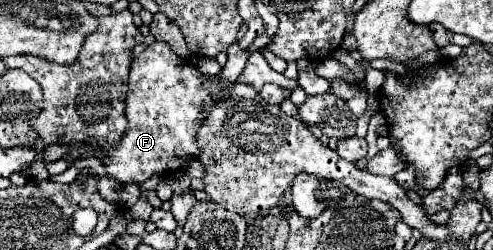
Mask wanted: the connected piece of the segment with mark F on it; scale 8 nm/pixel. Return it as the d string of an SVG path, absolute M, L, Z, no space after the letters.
M156 41L148 45L130 65L130 81L126 93L126 117L128 127L114 153L106 155L106 171L110 179L120 183L144 183L154 173L170 173L184 169L198 157L198 145L194 139L198 123L202 123L200 109L206 111L220 99L220 89L228 87L228 81L208 79L196 67L180 59L170 45Z

